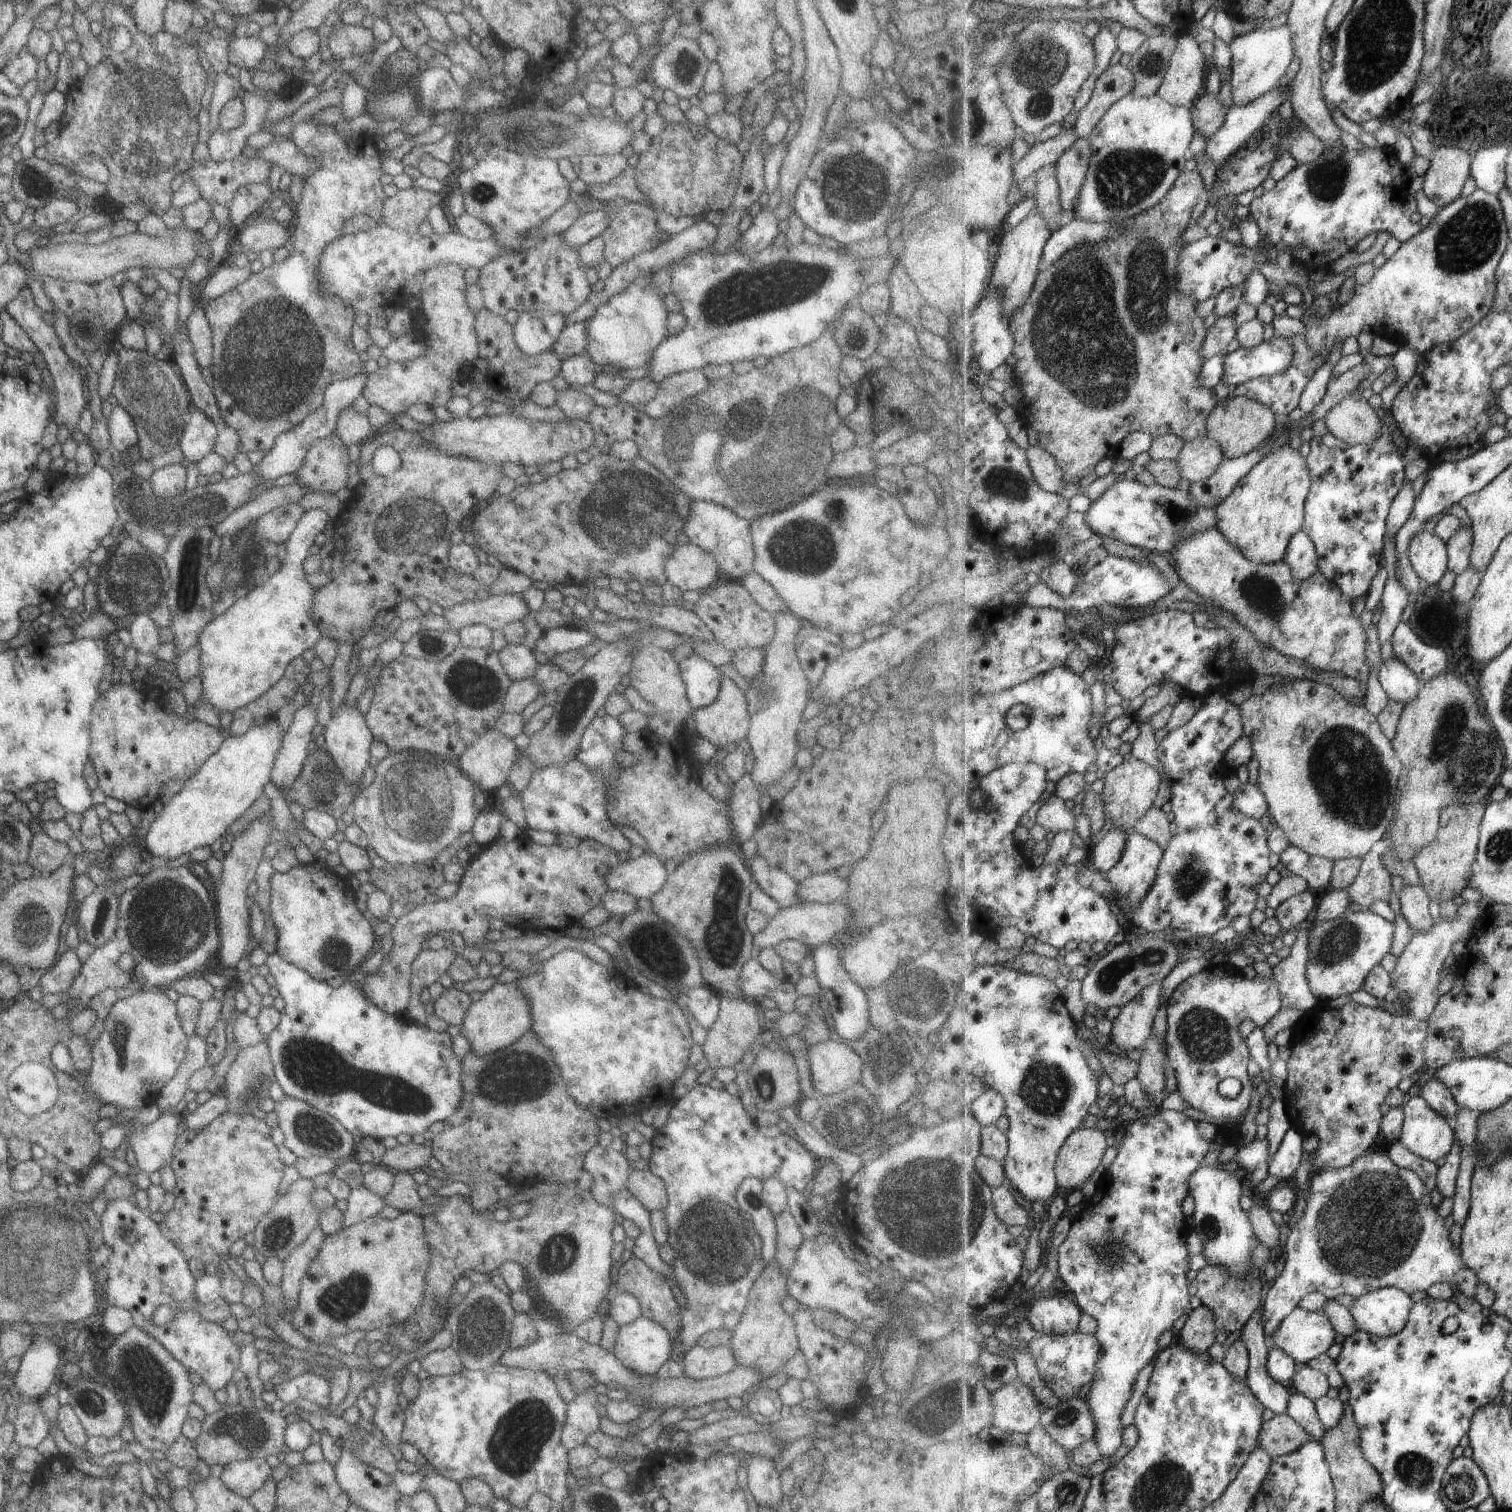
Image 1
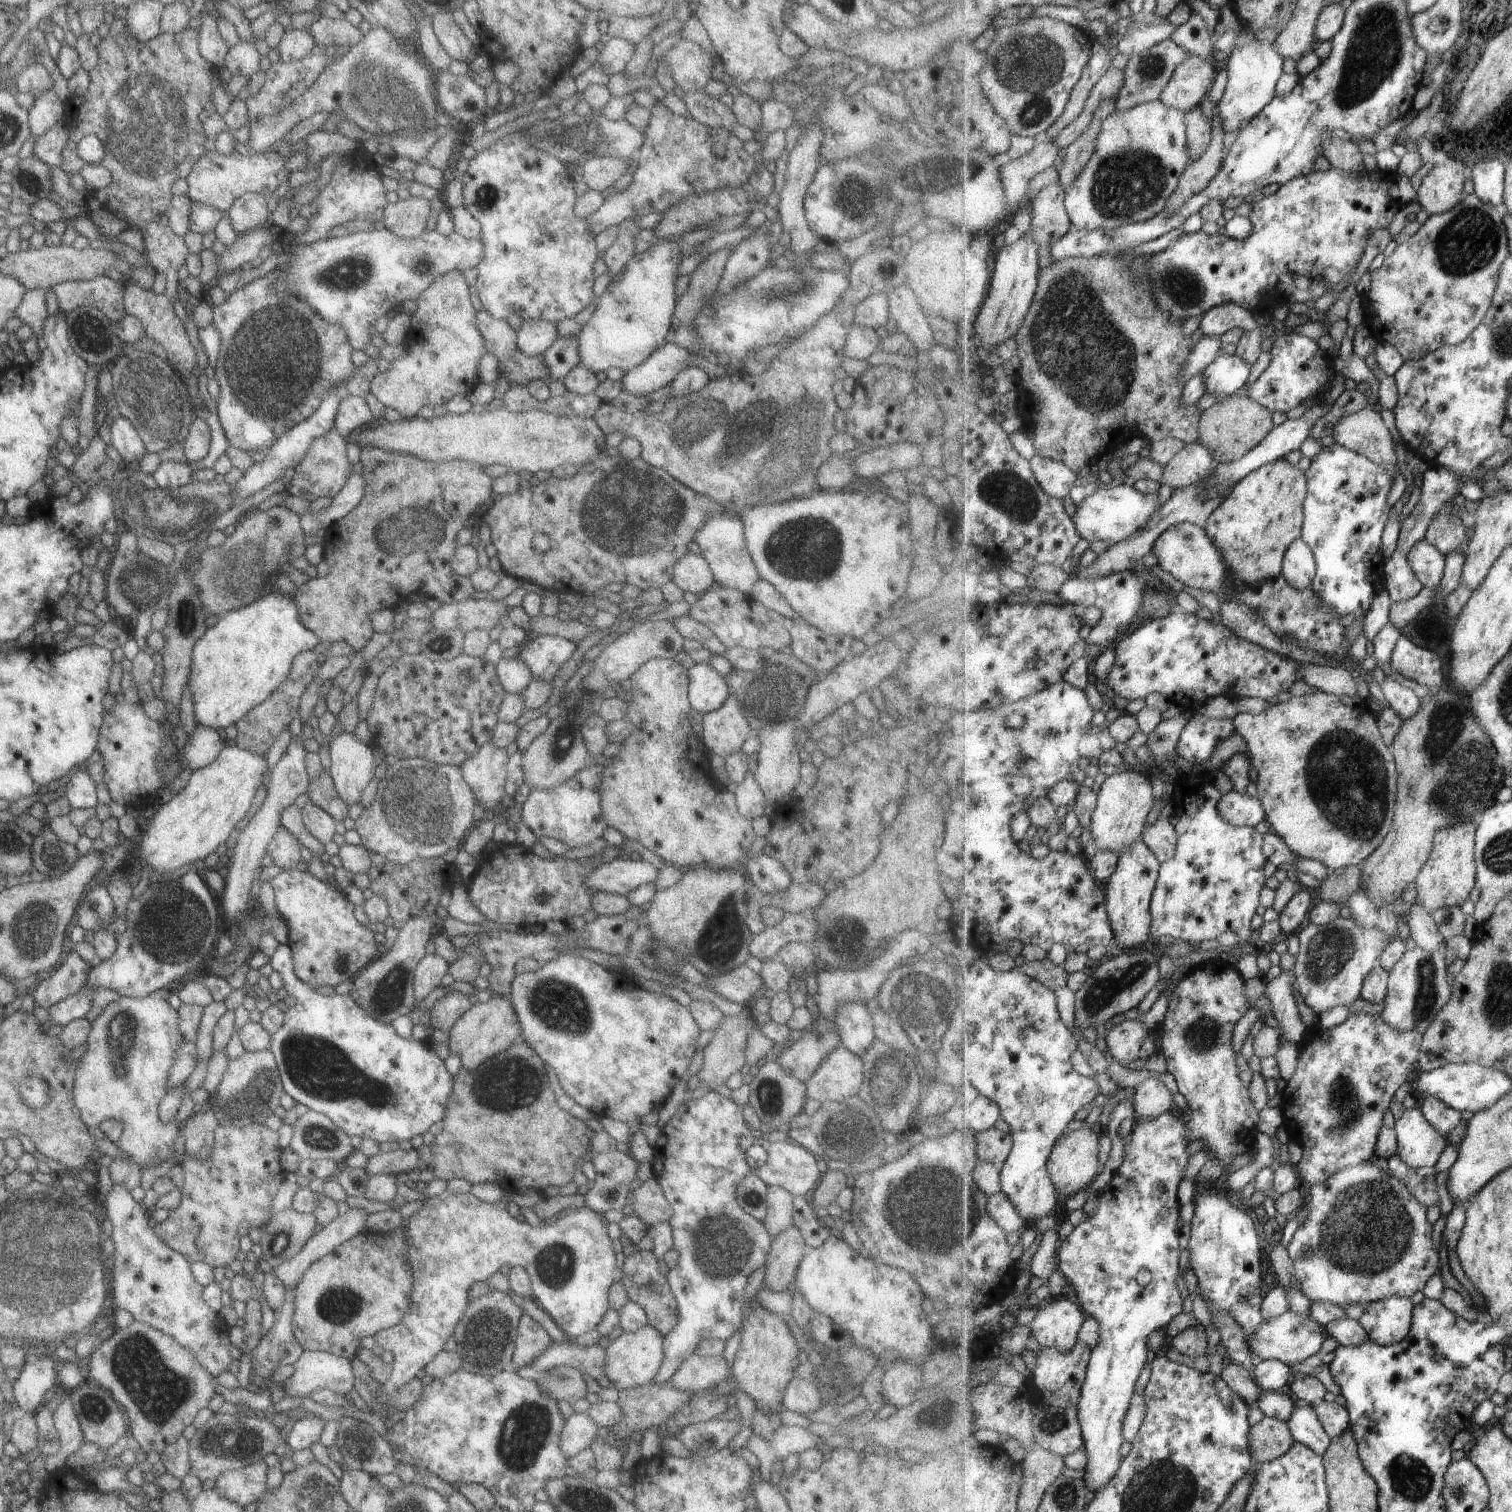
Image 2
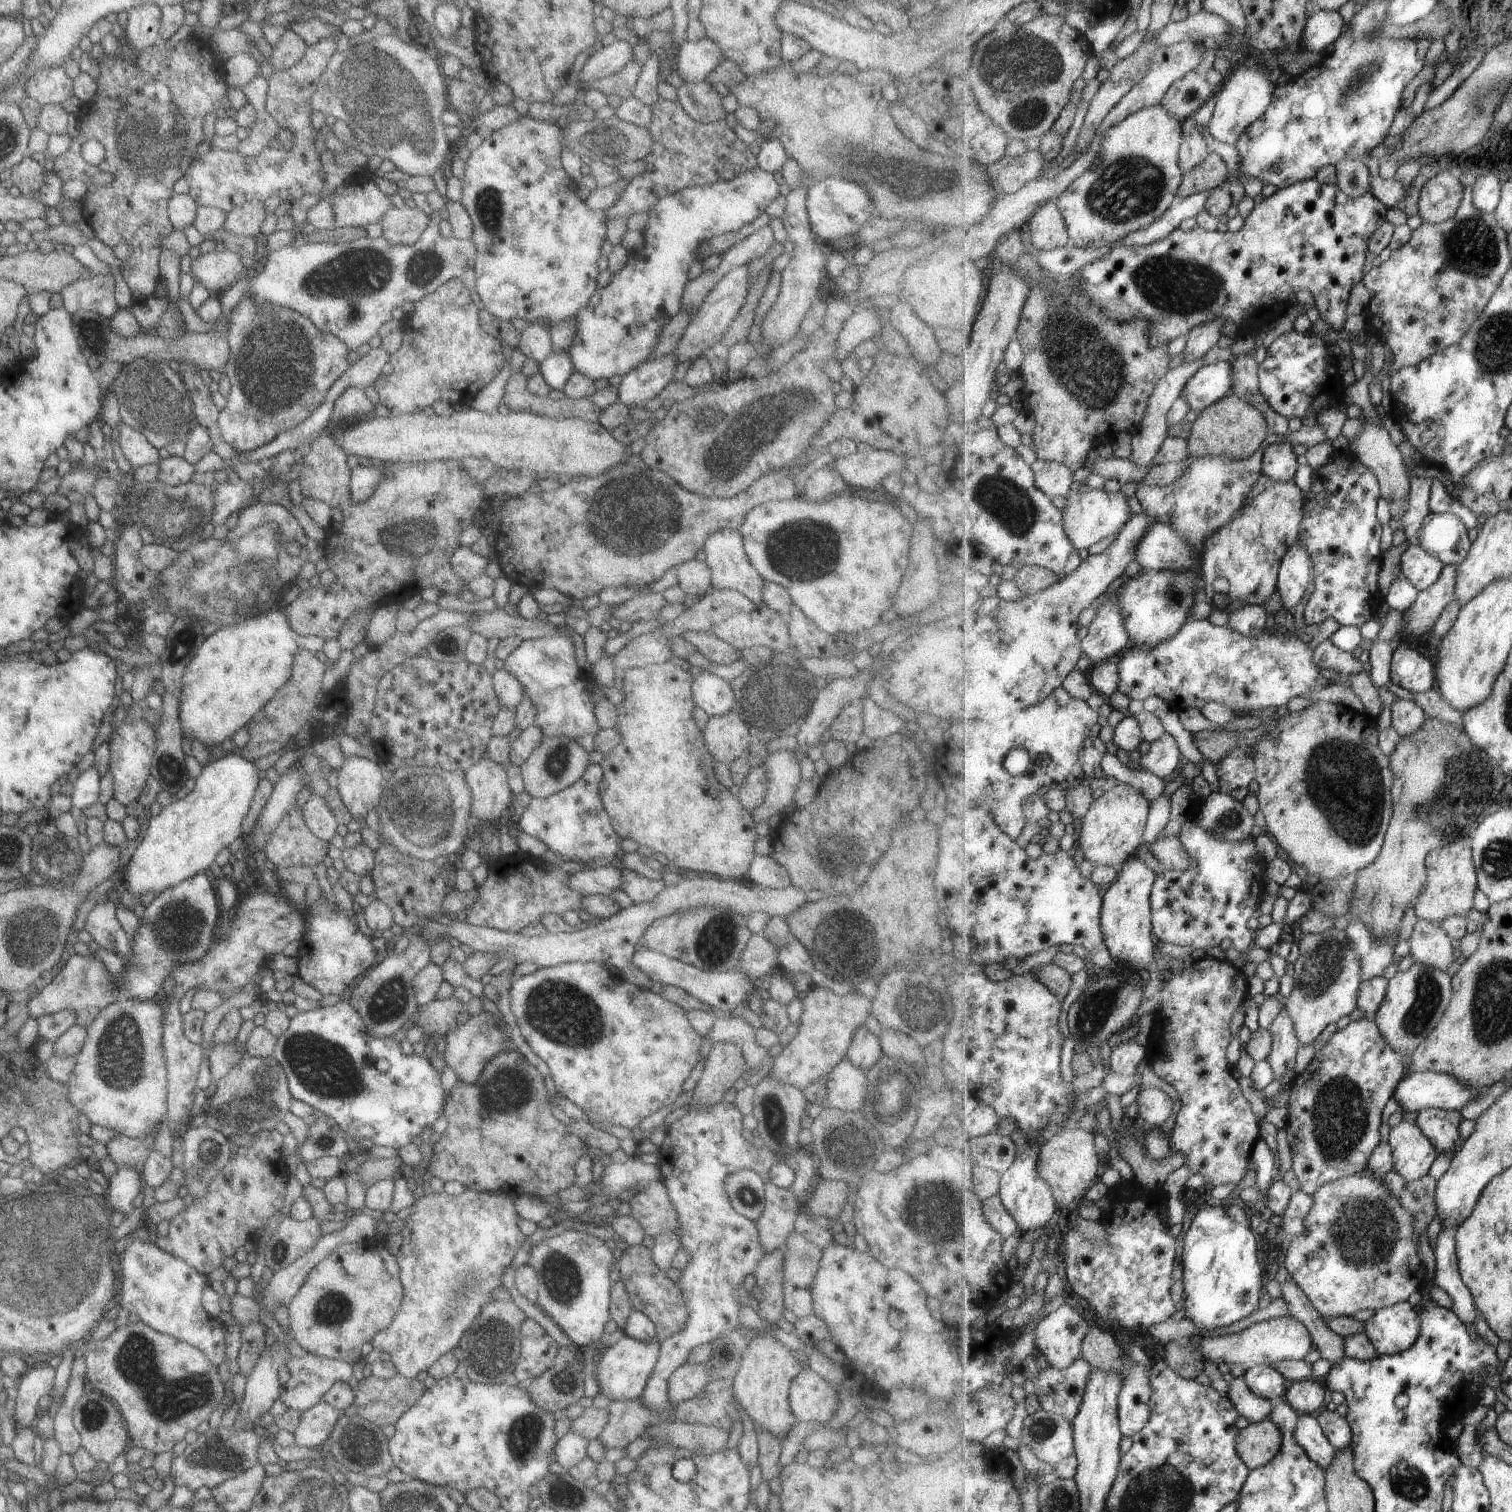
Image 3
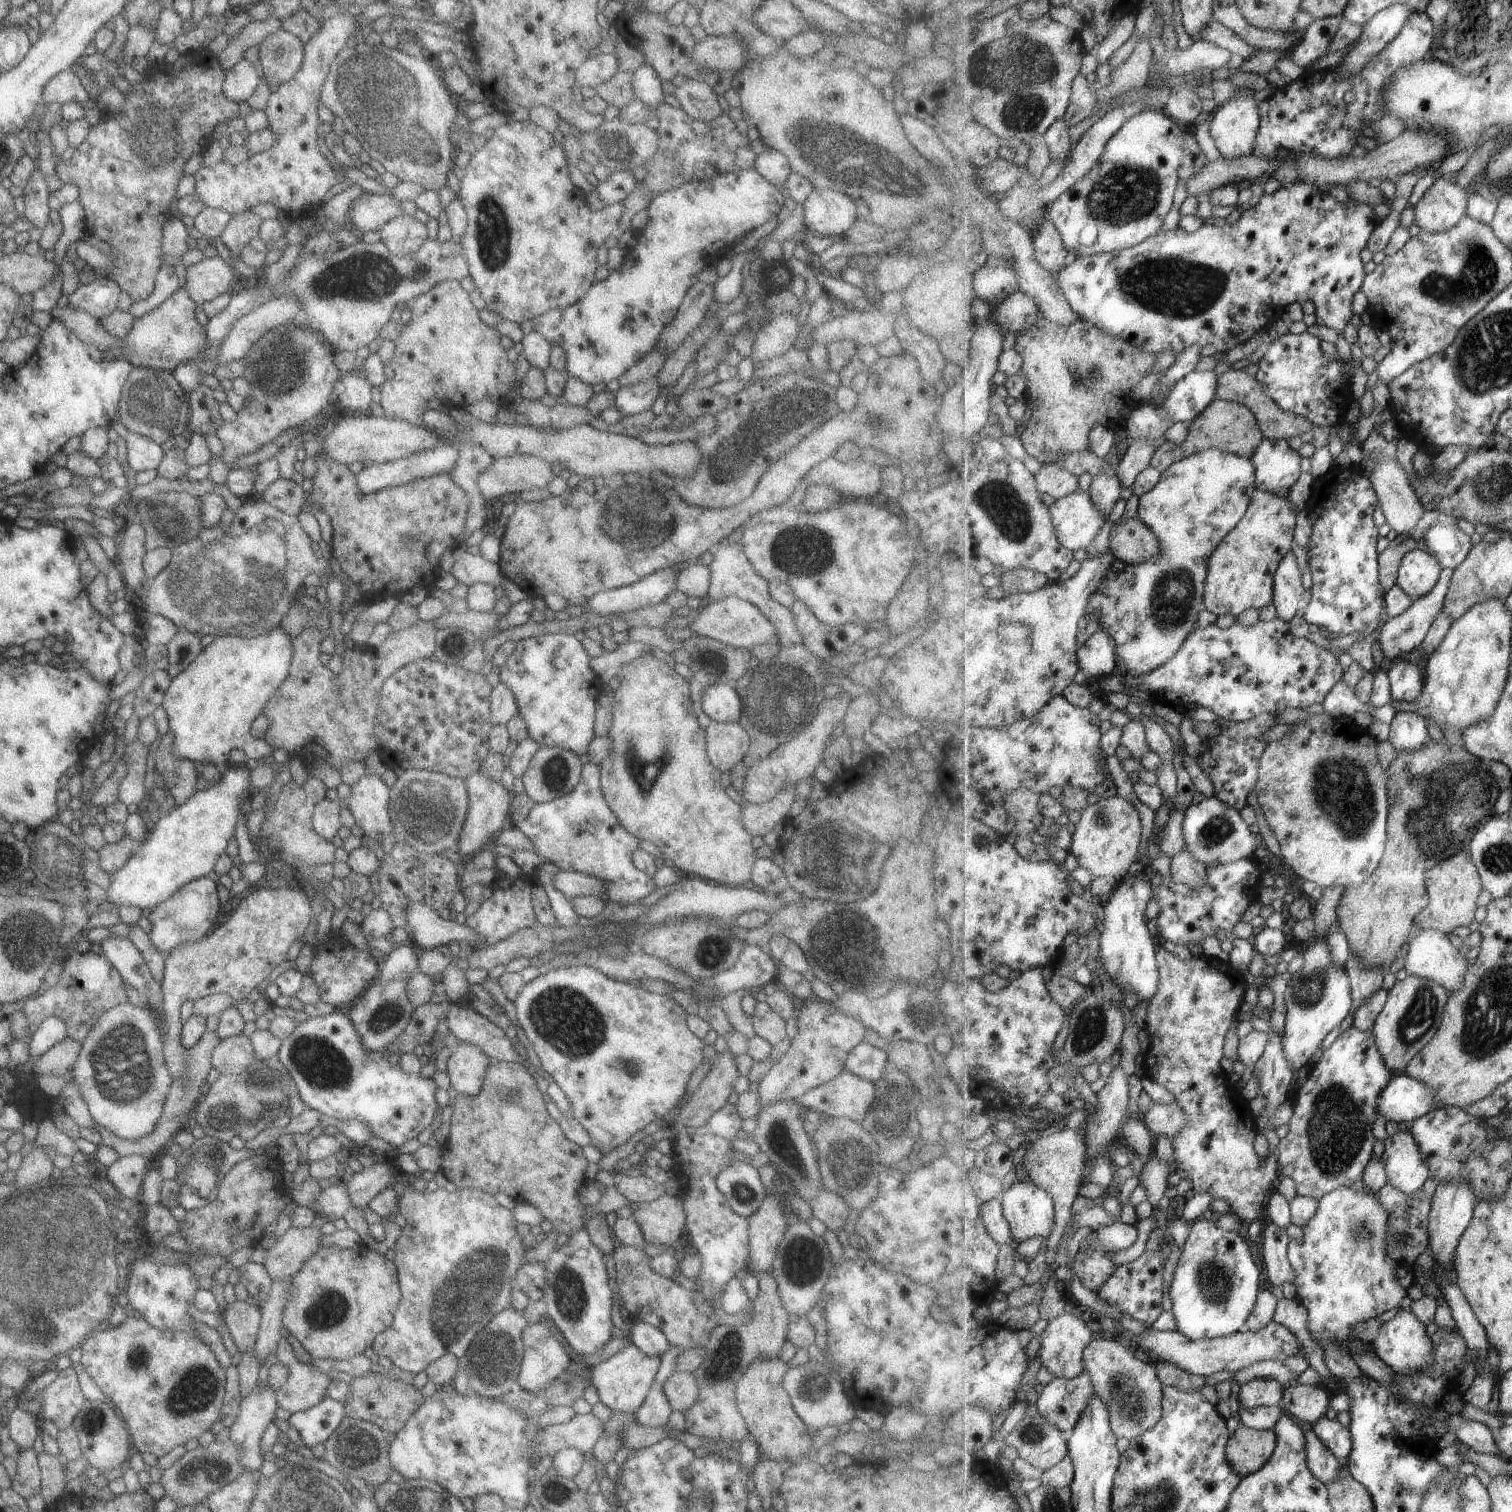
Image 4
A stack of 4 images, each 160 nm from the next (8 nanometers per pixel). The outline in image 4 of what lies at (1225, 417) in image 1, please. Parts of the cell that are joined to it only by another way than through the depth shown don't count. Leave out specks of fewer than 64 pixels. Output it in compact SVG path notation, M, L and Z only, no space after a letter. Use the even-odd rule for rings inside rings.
M1215 398L1190 424L1189 434L1181 446L1184 448L1186 457L1216 448L1250 459L1264 439L1264 434L1252 409L1246 407L1245 404Z

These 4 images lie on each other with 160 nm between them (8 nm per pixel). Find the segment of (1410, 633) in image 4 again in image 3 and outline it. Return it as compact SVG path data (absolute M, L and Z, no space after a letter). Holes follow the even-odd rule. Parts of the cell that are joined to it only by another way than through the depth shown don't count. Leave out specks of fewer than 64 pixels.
M1445 565L1440 579L1422 590L1411 608L1404 612L1402 635L1423 636L1431 632L1444 608L1455 599L1458 565Z

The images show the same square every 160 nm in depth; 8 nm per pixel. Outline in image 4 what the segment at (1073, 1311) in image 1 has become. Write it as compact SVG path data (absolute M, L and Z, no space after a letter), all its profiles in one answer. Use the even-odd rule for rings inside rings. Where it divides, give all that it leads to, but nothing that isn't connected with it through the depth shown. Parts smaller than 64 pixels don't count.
M1073 1314L1051 1319L1039 1335L1042 1364L1054 1377L1074 1379L1086 1370L1084 1352L1094 1339L1086 1322Z

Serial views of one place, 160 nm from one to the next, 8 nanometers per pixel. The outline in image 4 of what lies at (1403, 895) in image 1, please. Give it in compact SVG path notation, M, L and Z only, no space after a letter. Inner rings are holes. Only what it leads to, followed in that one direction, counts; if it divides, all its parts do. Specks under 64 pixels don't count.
M1435 929L1416 931L1407 944L1404 960L1404 969L1408 975L1443 985L1451 994L1461 990L1470 963L1465 955L1455 948L1455 944L1449 940L1447 934Z

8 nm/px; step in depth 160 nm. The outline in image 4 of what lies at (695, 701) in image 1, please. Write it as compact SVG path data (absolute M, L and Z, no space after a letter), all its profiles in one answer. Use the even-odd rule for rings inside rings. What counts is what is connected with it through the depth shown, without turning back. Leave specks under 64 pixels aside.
M715 682L706 686L700 702L703 712L711 721L737 723L739 720L741 703L733 684Z

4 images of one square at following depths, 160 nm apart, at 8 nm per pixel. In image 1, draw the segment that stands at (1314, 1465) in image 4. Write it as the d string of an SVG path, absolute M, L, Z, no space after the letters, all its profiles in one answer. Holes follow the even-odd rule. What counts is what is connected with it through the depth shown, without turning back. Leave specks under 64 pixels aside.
M1303 1393L1292 1394L1287 1413L1307 1430L1314 1438L1314 1443L1323 1443L1327 1430L1320 1419L1320 1413L1317 1412L1316 1401L1311 1400Z

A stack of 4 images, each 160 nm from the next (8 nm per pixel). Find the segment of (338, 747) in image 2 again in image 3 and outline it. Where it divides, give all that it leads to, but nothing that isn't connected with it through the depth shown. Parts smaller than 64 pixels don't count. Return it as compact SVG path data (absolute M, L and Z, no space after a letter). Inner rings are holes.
M361 757L345 758L337 770L337 790L353 819L375 810L381 796L381 772L376 762Z

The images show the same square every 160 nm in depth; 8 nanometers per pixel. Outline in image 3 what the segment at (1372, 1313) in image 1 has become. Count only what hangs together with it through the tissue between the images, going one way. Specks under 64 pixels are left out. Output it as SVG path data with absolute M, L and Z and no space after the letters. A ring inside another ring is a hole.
M1405 1301L1376 1311L1366 1321L1366 1335L1379 1356L1397 1355L1417 1342L1421 1327L1418 1308Z

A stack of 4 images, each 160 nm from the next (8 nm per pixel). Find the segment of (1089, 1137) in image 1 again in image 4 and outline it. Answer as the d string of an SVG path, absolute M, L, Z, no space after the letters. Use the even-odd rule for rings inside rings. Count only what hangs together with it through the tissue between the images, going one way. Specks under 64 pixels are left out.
M1062 1127L1059 1134L1041 1137L1035 1141L1023 1157L1022 1166L1028 1177L1037 1186L1045 1189L1056 1201L1056 1223L1051 1236L1044 1241L1044 1246L1049 1250L1056 1251L1062 1243L1064 1234L1074 1218L1073 1202L1079 1196L1080 1188L1084 1182L1084 1170L1088 1164L1088 1144L1083 1130L1066 1129Z

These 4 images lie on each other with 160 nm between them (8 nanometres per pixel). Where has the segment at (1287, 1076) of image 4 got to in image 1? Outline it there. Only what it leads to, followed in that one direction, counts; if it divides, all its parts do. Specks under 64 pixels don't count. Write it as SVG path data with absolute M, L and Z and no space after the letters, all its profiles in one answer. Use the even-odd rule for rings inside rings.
M1302 927L1296 933L1297 939L1291 948L1291 954L1273 968L1273 978L1280 986L1282 1008L1299 1009L1306 1012L1322 1002L1313 994L1308 979L1308 964L1311 960L1311 929L1308 931Z

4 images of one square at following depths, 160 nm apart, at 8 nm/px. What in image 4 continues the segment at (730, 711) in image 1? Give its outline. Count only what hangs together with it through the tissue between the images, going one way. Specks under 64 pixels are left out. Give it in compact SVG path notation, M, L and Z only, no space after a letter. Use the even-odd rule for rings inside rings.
M709 721L704 728L706 757L719 772L729 772L747 752L750 740L737 722Z

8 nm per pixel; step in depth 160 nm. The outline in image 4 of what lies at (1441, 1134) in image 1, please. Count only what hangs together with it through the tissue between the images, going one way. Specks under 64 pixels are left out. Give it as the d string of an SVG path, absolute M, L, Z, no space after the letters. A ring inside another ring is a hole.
M1401 1127L1383 1143L1385 1150L1380 1161L1388 1171L1389 1183L1405 1194L1421 1190L1429 1180L1431 1169L1410 1127Z

